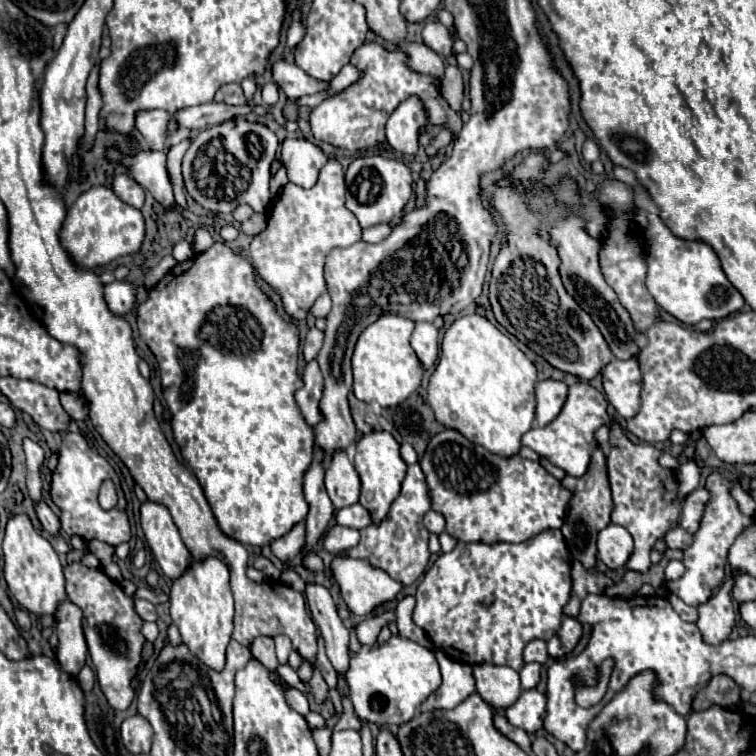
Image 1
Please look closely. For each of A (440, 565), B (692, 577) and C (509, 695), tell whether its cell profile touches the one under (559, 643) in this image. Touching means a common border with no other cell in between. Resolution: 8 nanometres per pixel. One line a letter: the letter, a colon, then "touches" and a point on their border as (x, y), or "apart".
A: touches (557, 629)
B: apart
C: apart

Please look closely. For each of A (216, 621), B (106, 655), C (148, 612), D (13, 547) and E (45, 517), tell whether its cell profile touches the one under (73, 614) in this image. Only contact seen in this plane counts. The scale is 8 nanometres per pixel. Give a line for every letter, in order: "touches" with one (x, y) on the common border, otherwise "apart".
A: apart
B: touches (81, 625)
C: apart
D: touches (58, 607)
E: apart

